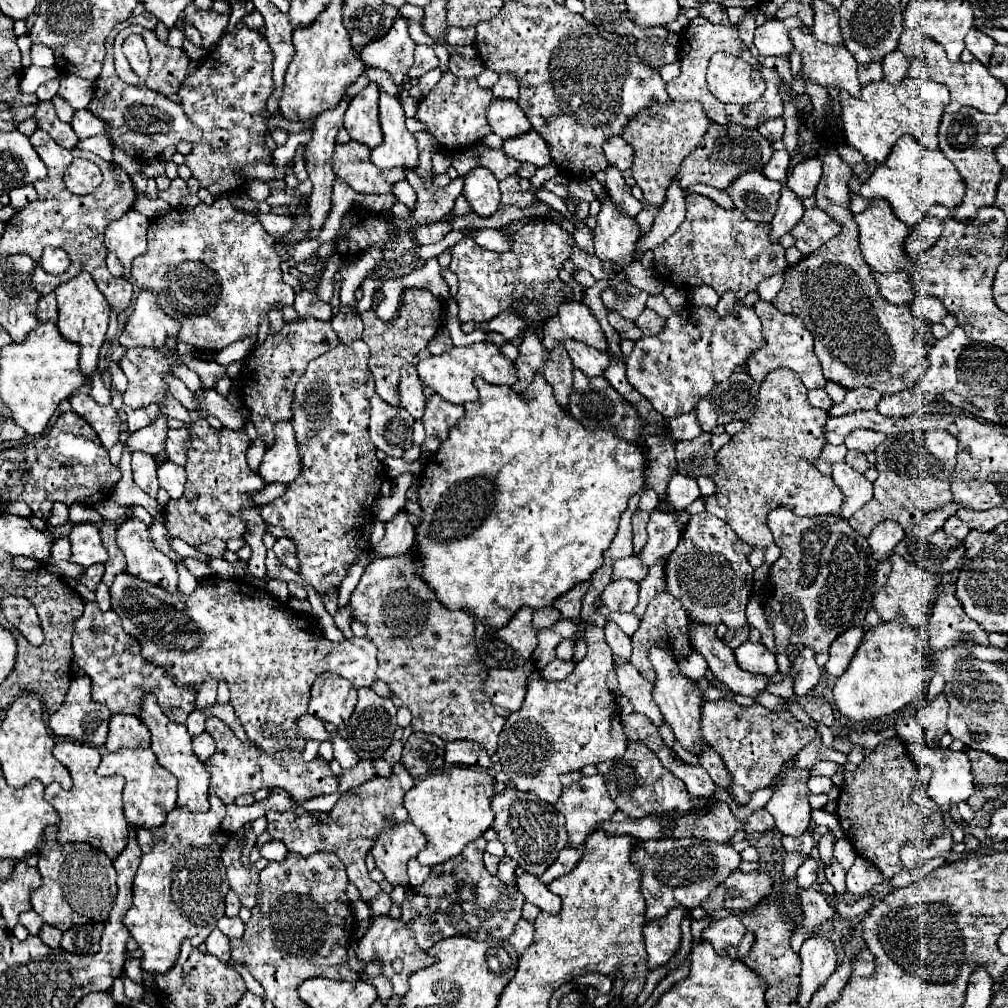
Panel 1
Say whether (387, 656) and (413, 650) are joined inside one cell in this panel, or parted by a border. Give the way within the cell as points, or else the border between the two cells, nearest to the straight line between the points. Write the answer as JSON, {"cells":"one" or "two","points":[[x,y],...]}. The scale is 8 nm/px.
{"cells":"one","points":[[400,651]]}

